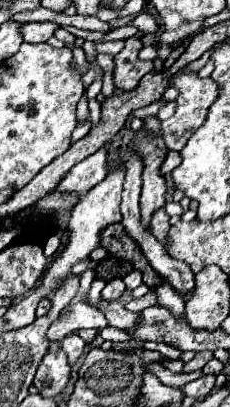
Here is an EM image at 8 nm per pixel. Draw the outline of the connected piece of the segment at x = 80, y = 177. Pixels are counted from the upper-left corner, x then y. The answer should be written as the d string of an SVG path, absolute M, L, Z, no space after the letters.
M100 148L96 154L88 156L80 164L76 164L64 180L58 184L56 190L60 192L80 192L86 194L90 188L94 188L104 176L108 176L108 150Z

